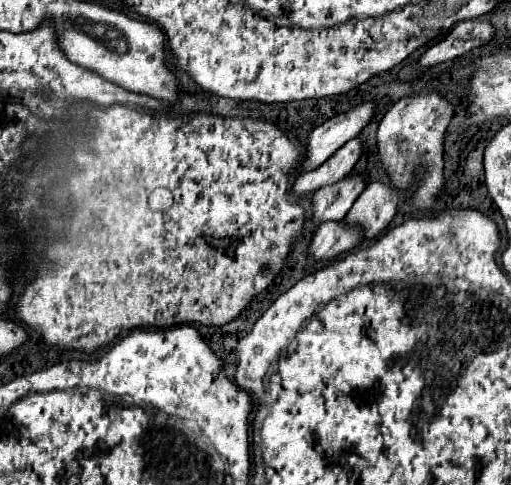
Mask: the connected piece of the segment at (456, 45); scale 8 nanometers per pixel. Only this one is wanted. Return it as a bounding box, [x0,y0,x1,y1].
[417,19,495,67]

